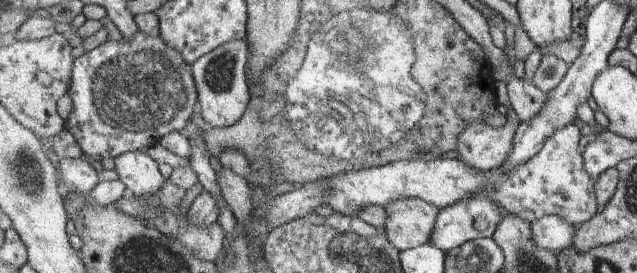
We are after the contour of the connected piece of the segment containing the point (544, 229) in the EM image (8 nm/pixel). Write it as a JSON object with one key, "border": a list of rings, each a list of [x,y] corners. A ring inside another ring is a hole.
{"border":[[[547,216],[532,223],[533,239],[543,250],[559,253],[573,244],[578,226],[565,221],[563,217]]]}

